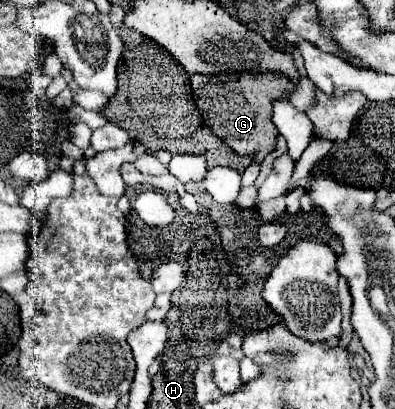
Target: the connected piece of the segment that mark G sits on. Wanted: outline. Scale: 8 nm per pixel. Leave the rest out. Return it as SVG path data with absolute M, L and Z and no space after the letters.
M218 74L204 76L204 82L192 82L192 102L198 106L202 122L238 156L250 156L252 162L262 160L274 152L278 142L278 130L272 122L272 106L276 100L286 98L294 86L282 74Z

